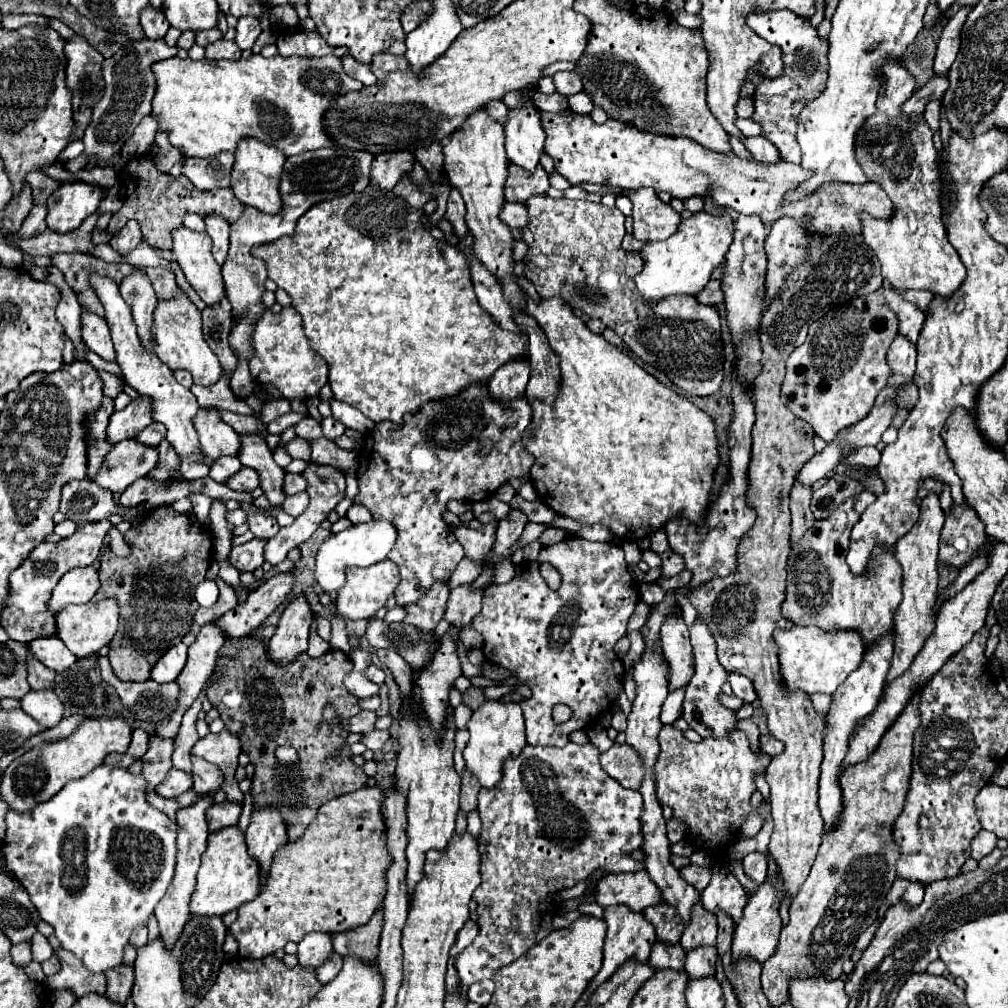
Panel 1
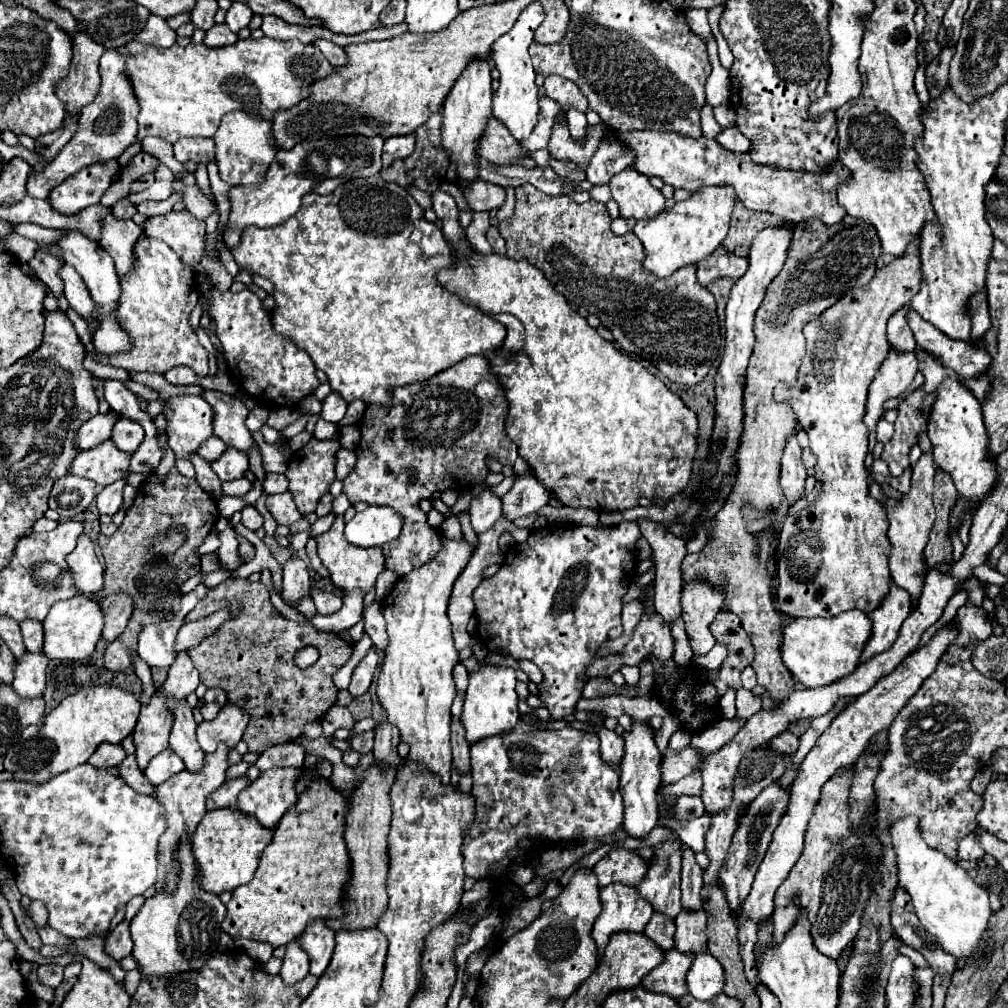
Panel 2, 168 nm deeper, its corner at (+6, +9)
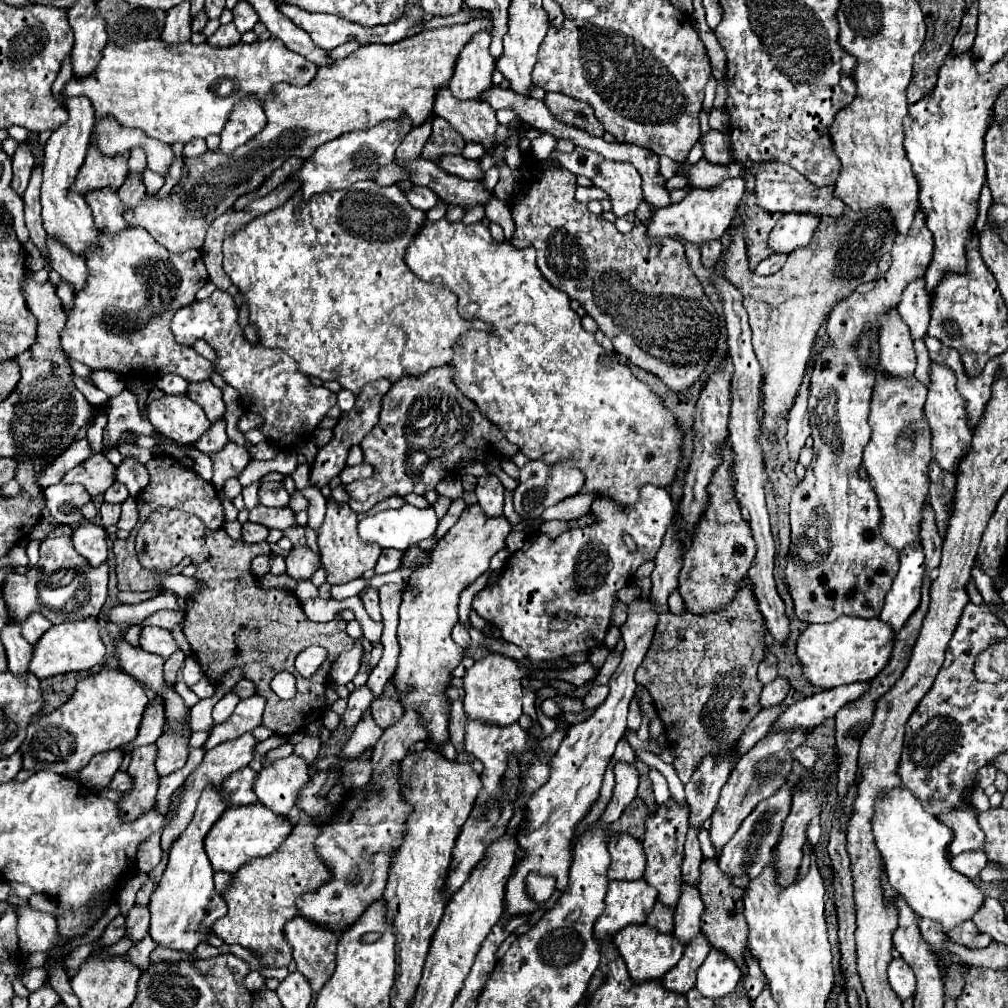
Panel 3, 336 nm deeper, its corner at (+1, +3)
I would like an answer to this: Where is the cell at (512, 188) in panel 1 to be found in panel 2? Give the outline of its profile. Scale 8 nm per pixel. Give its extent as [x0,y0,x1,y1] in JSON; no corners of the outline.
[478,119,536,167]

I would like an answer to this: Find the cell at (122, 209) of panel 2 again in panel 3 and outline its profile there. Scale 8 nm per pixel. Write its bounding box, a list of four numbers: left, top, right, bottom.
[117,173,145,207]

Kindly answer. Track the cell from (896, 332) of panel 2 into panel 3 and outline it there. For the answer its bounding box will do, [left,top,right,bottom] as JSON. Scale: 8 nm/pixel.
[897,279,931,339]

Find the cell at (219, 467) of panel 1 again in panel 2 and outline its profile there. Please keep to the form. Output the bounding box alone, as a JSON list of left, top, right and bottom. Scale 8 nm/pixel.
[198,437,228,463]

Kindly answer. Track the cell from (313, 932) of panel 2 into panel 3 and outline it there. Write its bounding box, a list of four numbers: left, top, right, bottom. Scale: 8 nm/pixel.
[283,917,337,995]

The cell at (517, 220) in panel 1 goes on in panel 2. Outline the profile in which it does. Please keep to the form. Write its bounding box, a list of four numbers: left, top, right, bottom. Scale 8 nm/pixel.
[464,179,506,211]

